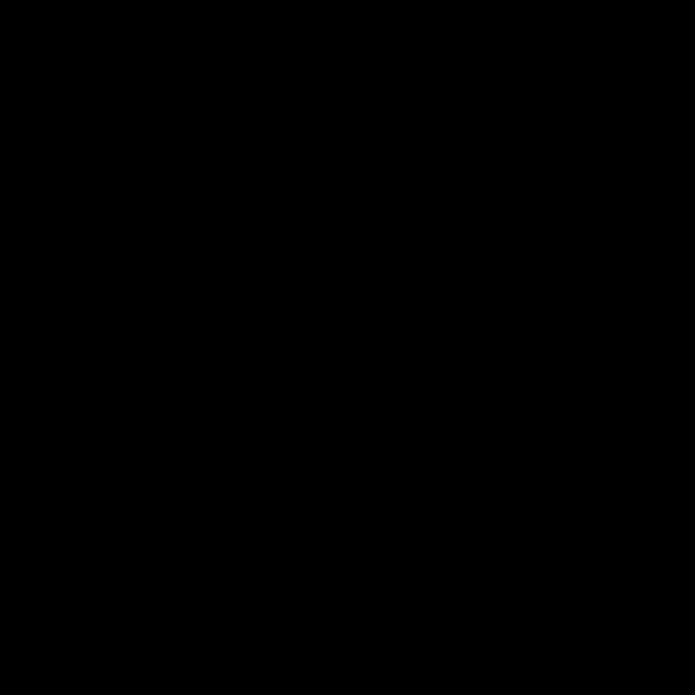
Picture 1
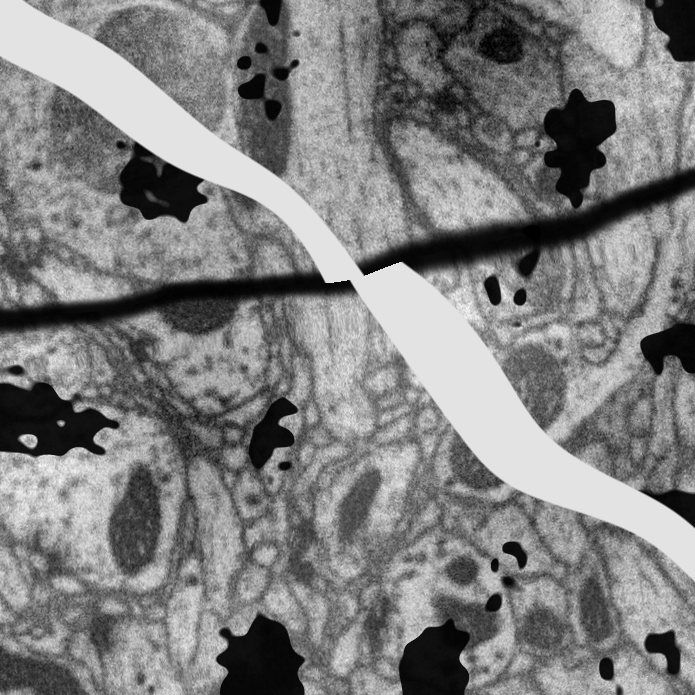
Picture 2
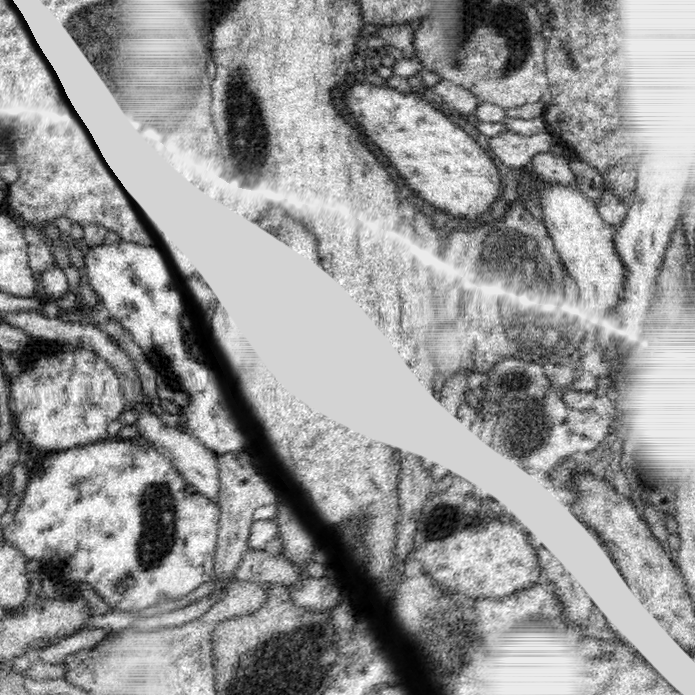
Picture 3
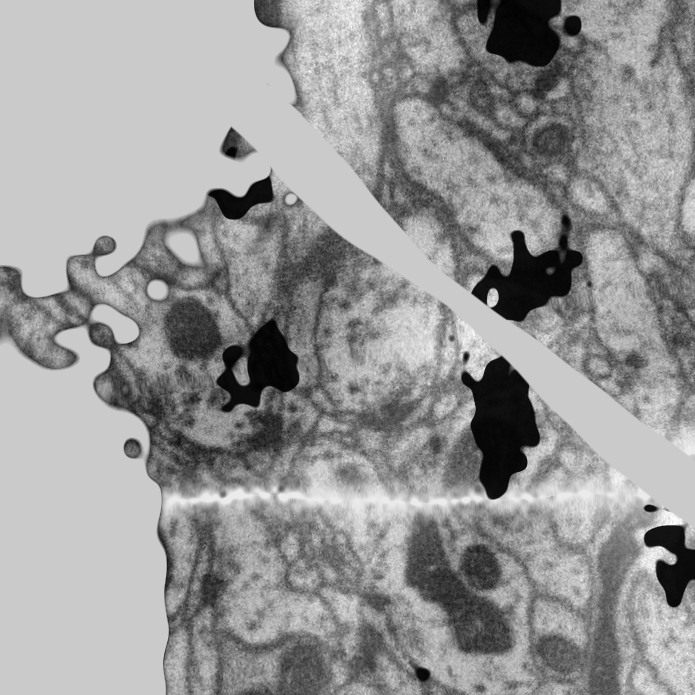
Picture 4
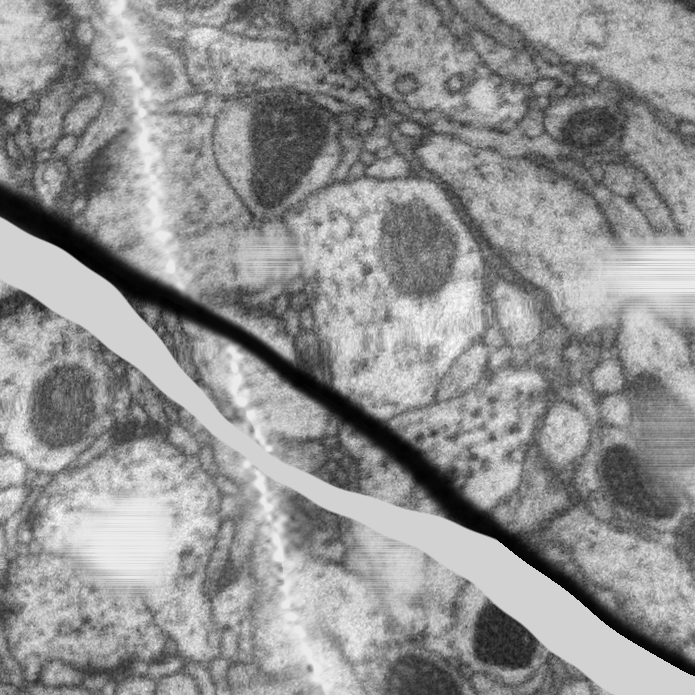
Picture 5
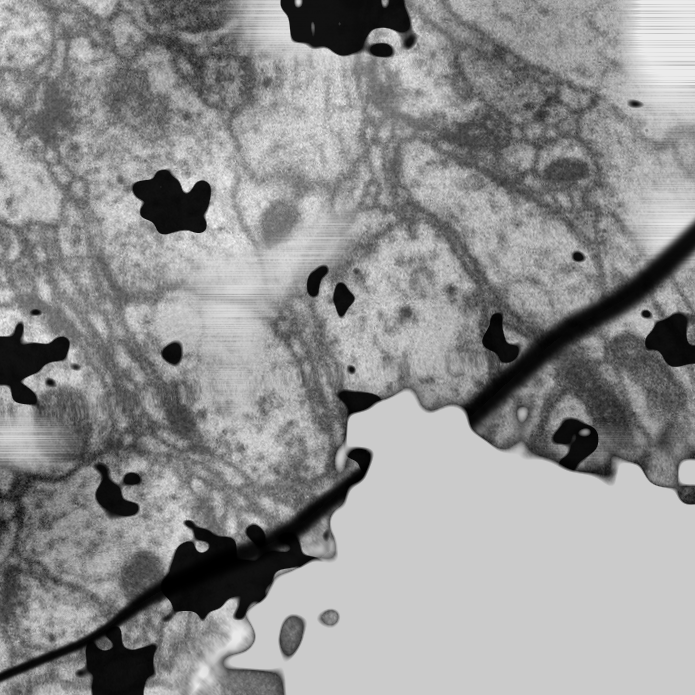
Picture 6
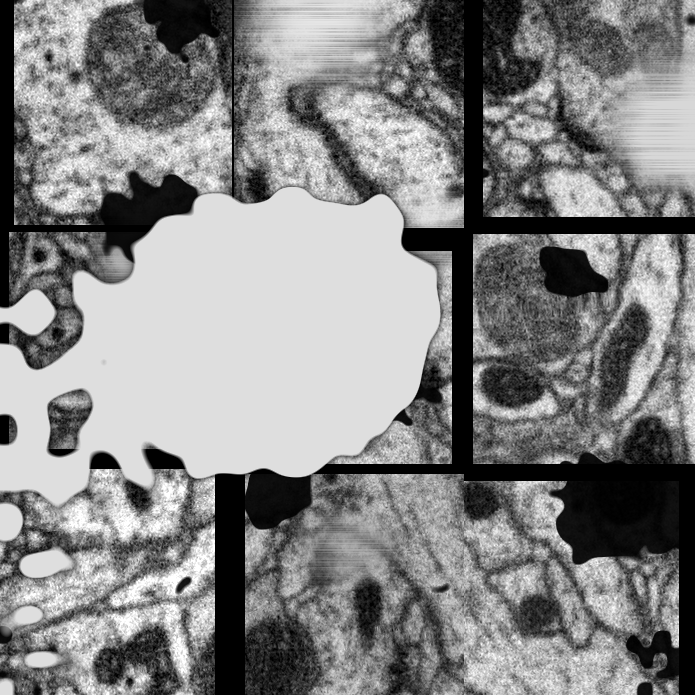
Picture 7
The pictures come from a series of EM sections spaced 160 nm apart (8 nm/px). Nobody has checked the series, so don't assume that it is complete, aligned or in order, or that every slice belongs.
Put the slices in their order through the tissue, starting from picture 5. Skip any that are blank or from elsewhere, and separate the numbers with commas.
5, 6, 4, 2, 3, 7

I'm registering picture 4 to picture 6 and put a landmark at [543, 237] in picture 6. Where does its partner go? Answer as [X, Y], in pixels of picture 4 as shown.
[537, 202]

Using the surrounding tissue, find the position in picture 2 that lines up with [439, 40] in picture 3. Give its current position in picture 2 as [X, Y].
[453, 63]

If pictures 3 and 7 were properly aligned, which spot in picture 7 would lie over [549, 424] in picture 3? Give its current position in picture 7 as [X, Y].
[549, 427]

